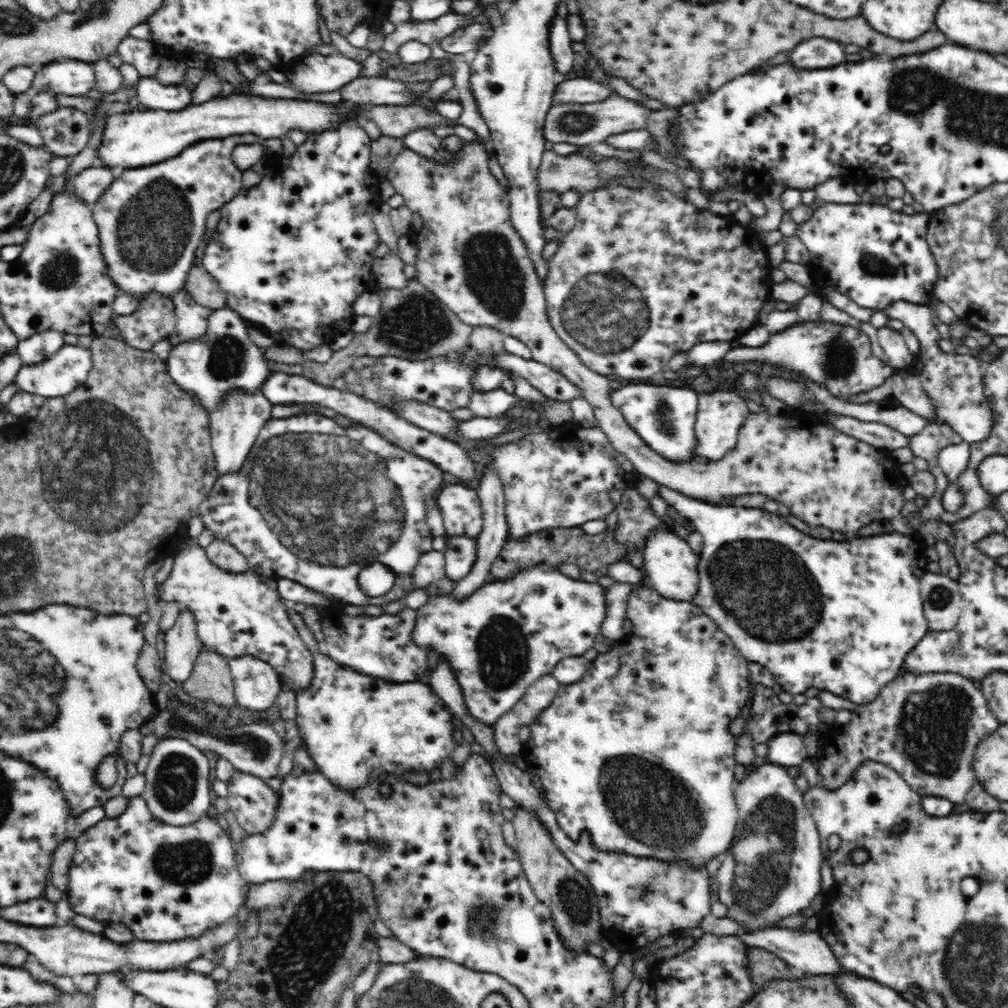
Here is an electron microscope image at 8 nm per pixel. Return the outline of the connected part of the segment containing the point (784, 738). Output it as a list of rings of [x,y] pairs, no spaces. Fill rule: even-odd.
[[[781,733],[768,740],[768,753],[765,762],[778,764],[786,768],[799,768],[808,754],[803,736],[796,733]]]

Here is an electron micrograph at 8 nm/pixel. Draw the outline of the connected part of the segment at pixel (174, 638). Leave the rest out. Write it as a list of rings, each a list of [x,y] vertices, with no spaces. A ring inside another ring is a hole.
[[[181,607],[174,626],[161,634],[160,638],[164,672],[176,683],[184,683],[193,674],[201,651],[194,613]]]

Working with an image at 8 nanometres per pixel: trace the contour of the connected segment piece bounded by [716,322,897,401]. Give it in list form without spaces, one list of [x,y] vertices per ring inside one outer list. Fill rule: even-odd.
[[[798,322],[785,330],[772,333],[761,347],[739,345],[716,362],[716,368],[728,365],[740,366],[745,362],[774,364],[786,370],[798,372],[808,381],[822,385],[842,401],[864,391],[880,386],[887,378],[897,373],[896,368],[880,360],[872,353],[870,339],[862,330],[852,326],[832,323]],[[720,364],[720,366],[718,366]]]

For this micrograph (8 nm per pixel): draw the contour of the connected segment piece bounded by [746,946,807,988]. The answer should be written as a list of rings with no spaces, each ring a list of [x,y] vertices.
[[[750,946],[746,953],[748,953],[748,971],[757,988],[764,986],[770,980],[795,980],[797,977],[807,976],[792,969],[773,952],[764,948]]]

